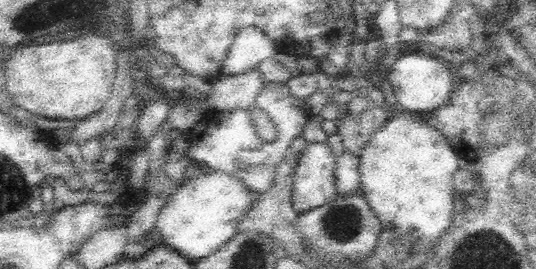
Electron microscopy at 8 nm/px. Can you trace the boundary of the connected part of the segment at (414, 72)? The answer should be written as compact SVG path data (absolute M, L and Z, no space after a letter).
M402 55L391 67L387 79L398 101L406 111L432 111L447 101L453 87L452 72L436 57Z

